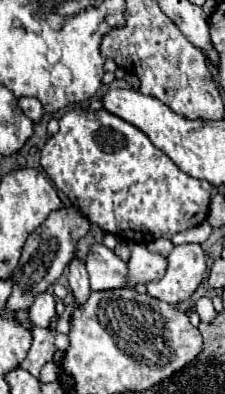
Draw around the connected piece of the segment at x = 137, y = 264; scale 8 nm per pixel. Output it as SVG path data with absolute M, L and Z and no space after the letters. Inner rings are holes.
M129 244L131 250L131 258L129 258L129 286L135 284L147 284L153 282L157 278L165 276L165 266L167 266L167 258L147 250L145 244Z

